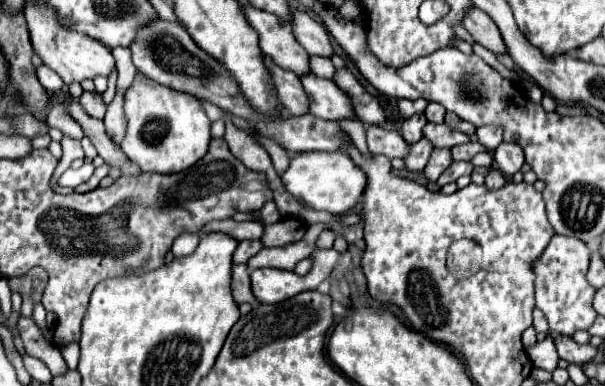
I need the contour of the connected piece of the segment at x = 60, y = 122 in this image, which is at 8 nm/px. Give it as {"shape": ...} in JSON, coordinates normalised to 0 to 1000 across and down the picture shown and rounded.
{"shape":[[[86,269],[86,275],[79,280],[79,326],[93,326],[93,332],[99,332],[106,347],[112,347],[112,352],[119,352],[119,358],[126,358],[126,363],[136,363],[136,352],[139,352],[136,332],[106,290],[102,269]]]}

